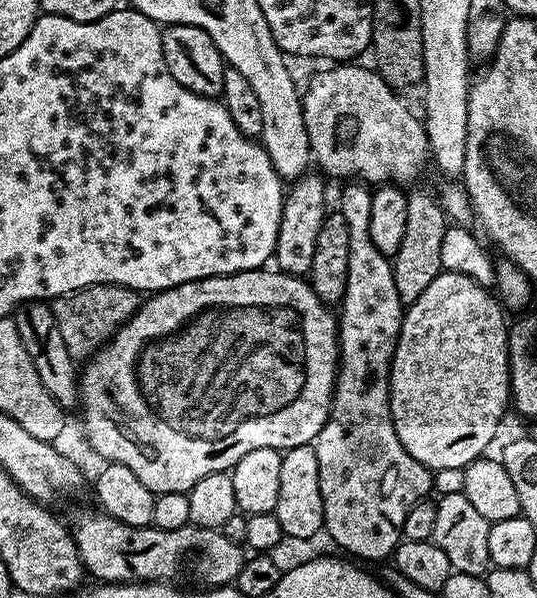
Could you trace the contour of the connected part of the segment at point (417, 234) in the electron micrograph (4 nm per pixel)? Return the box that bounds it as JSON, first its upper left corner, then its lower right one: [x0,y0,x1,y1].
[392,191,448,305]

